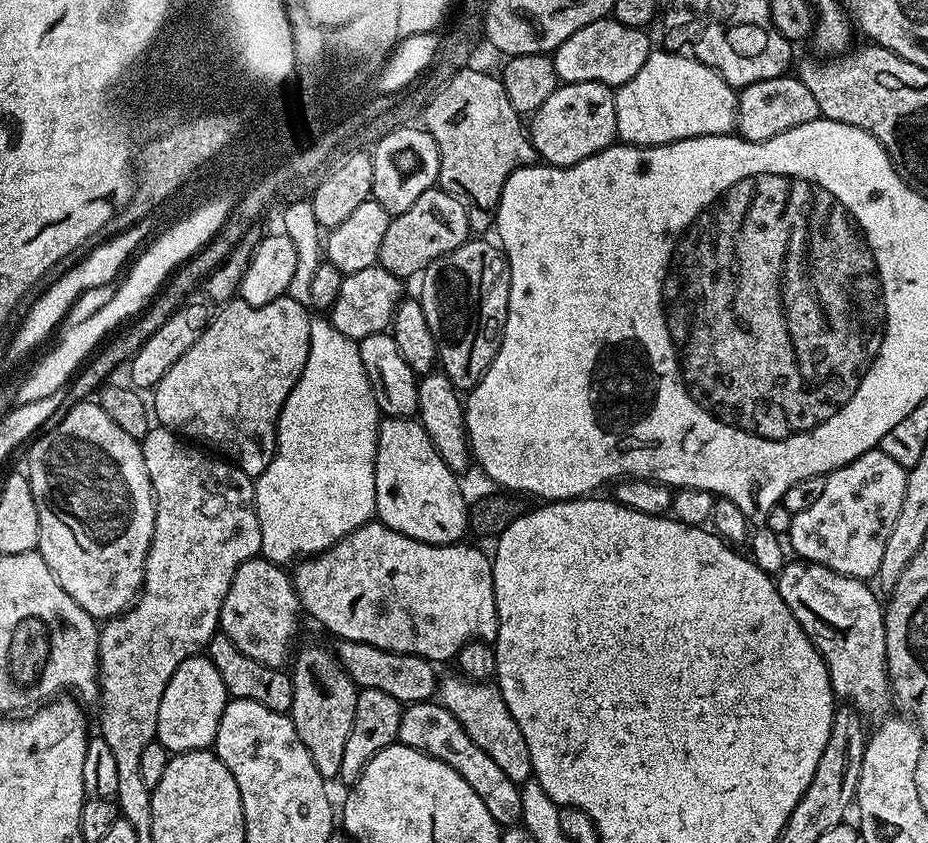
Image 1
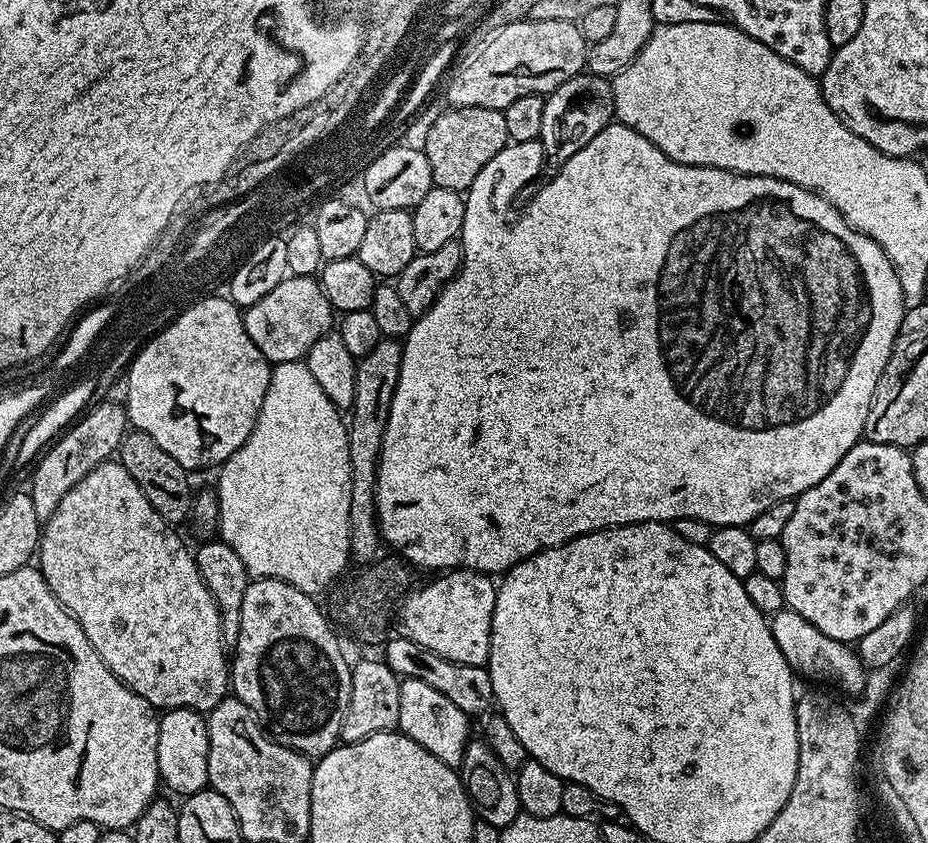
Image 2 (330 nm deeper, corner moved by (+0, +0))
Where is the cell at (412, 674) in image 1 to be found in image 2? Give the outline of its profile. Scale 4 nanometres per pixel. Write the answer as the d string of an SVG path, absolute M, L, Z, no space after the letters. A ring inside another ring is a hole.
M399 634L393 635L383 648L382 659L397 676L405 680L421 680L426 682L426 686L434 686L438 694L446 694L446 698L450 698L450 702L454 702L454 706L458 706L458 710L465 712L468 717L483 717L493 707L494 686L487 667L450 662L434 654L434 650L426 650L426 646L418 646L418 642L410 642L410 638Z

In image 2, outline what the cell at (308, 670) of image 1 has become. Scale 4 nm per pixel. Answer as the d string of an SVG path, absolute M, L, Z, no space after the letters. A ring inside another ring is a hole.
M381 338L370 354L359 357L354 374L354 402L350 409L348 445L352 463L352 493L350 494L350 546L353 557L360 562L371 562L381 555L382 537L380 521L376 518L376 464L380 460L382 440L386 434L386 422L390 418L390 402L394 402L394 390L398 386L398 374L402 370L404 345L396 338Z

